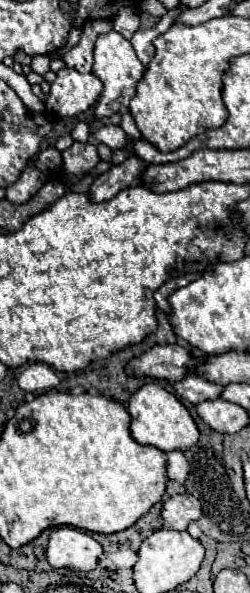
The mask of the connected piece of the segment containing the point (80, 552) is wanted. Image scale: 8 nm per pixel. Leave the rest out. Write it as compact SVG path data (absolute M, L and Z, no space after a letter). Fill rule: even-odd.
M75 527L51 529L47 545L47 561L55 569L65 567L65 569L91 571L95 569L101 553L103 553L101 545L81 529Z

